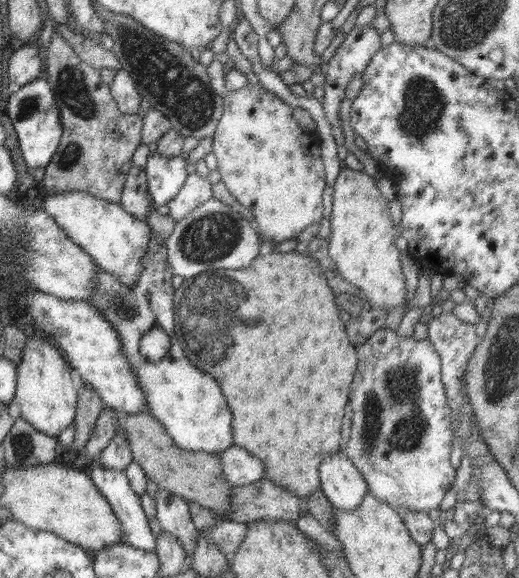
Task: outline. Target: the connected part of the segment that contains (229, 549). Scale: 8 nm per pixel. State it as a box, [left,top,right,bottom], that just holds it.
[204,519,248,561]

